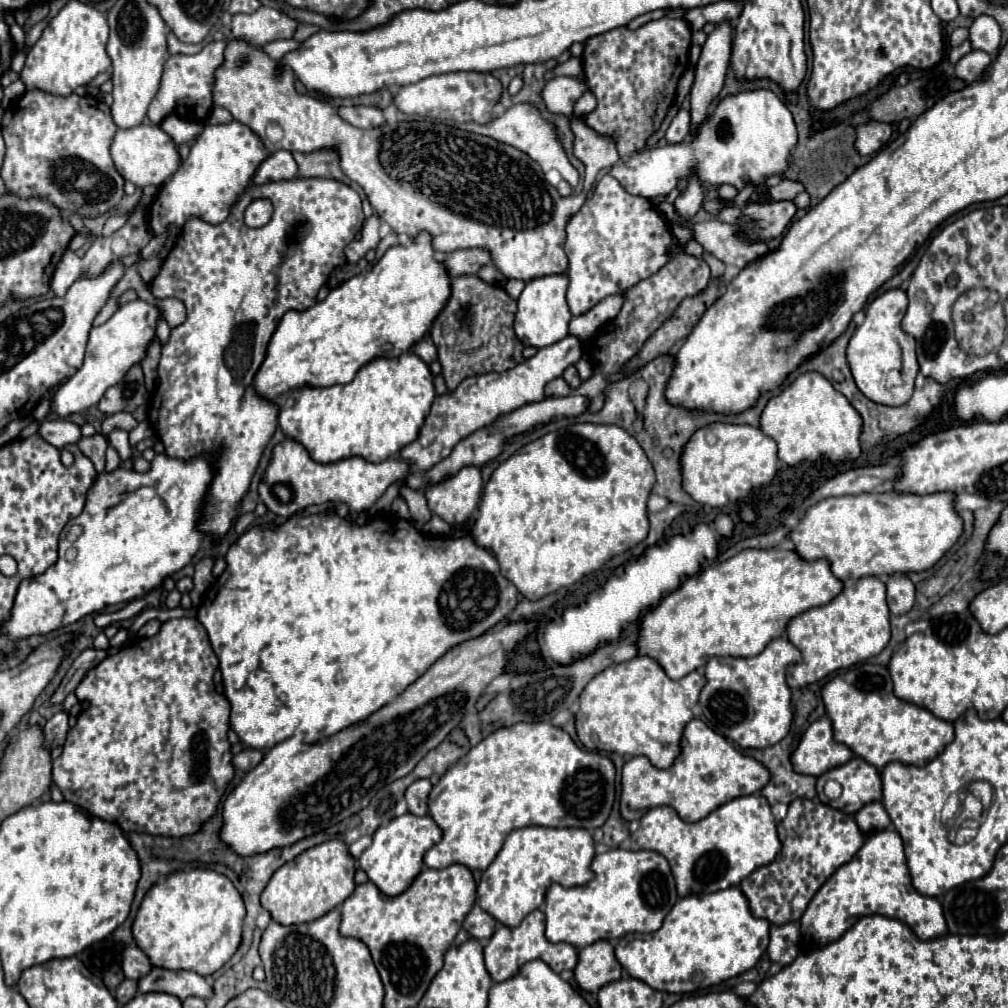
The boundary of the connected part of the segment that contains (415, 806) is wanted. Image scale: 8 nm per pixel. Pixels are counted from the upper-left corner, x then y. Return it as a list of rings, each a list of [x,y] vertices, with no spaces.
[[[416,780],[408,790],[406,790],[406,802],[408,802],[408,812],[416,816],[426,816],[428,814],[428,794],[432,790],[430,780]]]

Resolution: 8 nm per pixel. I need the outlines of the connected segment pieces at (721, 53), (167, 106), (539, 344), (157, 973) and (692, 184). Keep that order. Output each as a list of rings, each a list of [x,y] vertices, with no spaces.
[[[730,22],[716,24],[714,32],[708,34],[708,40],[702,46],[702,54],[696,66],[696,80],[690,92],[690,114],[692,122],[704,122],[710,102],[718,96],[724,86],[724,76],[730,66],[730,46],[732,28]]]
[[[210,42],[204,46],[202,52],[194,54],[194,56],[174,54],[166,60],[160,90],[148,108],[148,118],[152,120],[152,124],[160,124],[170,114],[176,114],[176,116],[192,120],[192,122],[208,120],[210,110],[212,110],[214,74],[224,64],[224,50],[226,50],[226,42]]]
[[[564,274],[536,278],[526,284],[524,292],[518,298],[518,312],[514,320],[514,332],[524,346],[534,346],[540,350],[568,336],[568,324],[572,314],[566,304],[566,286],[568,278]]]
[[[154,968],[146,978],[140,978],[140,992],[166,992],[174,994],[180,1000],[188,996],[200,996],[210,998],[214,994],[208,980],[196,972],[188,970],[166,970],[166,968]]]
[[[690,178],[688,188],[684,192],[680,192],[680,196],[674,202],[674,208],[680,218],[692,220],[692,216],[702,208],[702,202],[704,202],[702,184],[698,182],[698,178]]]

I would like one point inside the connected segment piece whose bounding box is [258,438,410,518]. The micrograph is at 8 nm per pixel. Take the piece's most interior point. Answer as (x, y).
(293, 480)

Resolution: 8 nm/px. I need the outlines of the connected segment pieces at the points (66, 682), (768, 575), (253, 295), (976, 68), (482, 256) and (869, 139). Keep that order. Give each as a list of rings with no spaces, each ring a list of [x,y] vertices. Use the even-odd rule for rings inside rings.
[[[94,648],[84,650],[84,652],[72,662],[72,666],[70,666],[70,670],[66,672],[66,676],[64,676],[62,684],[58,686],[58,690],[50,696],[50,704],[52,704],[52,706],[54,706],[54,704],[62,704],[64,698],[66,698],[70,692],[74,692],[76,686],[84,680],[86,672],[92,670],[94,666],[98,666],[98,662],[102,662],[104,658],[106,658],[106,650],[94,650]]]
[[[742,550],[736,556],[708,566],[706,570],[686,578],[678,590],[662,598],[662,602],[650,610],[642,622],[638,650],[642,656],[654,658],[672,680],[680,680],[686,674],[702,668],[712,656],[756,656],[770,640],[784,634],[788,622],[814,606],[824,606],[836,598],[842,590],[842,582],[832,574],[828,560],[802,560],[796,550]]]
[[[294,178],[248,186],[230,208],[224,222],[208,224],[200,216],[192,216],[184,224],[176,246],[164,260],[164,268],[160,268],[150,284],[154,296],[174,296],[184,302],[186,322],[172,328],[168,342],[162,346],[158,362],[160,380],[154,402],[150,404],[148,420],[158,432],[168,456],[190,460],[202,452],[210,452],[216,474],[206,496],[204,518],[200,524],[208,534],[224,536],[228,532],[240,500],[258,468],[260,456],[276,430],[276,404],[262,400],[252,388],[254,374],[266,356],[270,336],[288,310],[306,310],[316,304],[318,290],[328,280],[330,272],[346,262],[344,248],[354,240],[364,218],[360,196],[350,186],[328,178]],[[256,198],[270,198],[274,214],[266,226],[248,228],[242,214]]]
[[[972,50],[970,54],[966,54],[964,58],[960,58],[954,64],[954,74],[956,74],[956,78],[970,84],[984,74],[984,70],[986,70],[986,66],[990,66],[990,62],[992,62],[990,54],[986,54],[982,50]]]
[[[456,250],[456,252],[450,252],[442,264],[450,278],[472,276],[482,266],[490,264],[490,254],[486,254],[486,250]]]
[[[870,122],[870,124],[862,124],[856,130],[856,142],[854,148],[860,156],[870,156],[876,154],[878,150],[882,150],[886,146],[886,142],[890,140],[892,128],[890,124],[884,122]]]

